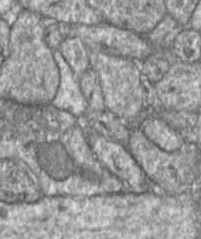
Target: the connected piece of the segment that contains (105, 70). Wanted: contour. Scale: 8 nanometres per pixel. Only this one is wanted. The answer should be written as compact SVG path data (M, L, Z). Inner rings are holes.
M89 51L90 68L99 76L106 110L125 122L143 109L140 64L130 59Z

